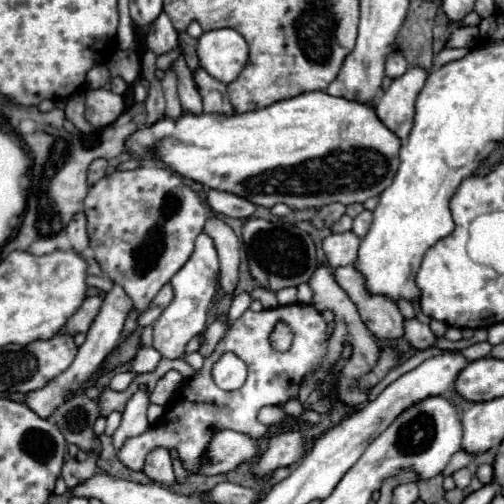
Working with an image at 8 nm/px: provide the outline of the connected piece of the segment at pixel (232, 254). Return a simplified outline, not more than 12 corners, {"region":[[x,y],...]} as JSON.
{"region":[[212,216],[204,232],[214,240],[220,260],[222,294],[238,282],[240,240]]}

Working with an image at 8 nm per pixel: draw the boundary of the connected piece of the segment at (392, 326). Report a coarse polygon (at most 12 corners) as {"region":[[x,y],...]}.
{"region":[[354,266],[334,278],[376,338],[402,338],[404,316],[386,296],[370,294]]}

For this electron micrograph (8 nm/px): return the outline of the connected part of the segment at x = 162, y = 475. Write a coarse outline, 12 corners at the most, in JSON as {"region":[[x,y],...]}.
{"region":[[148,454],[144,474],[158,484],[174,484],[170,454]]}

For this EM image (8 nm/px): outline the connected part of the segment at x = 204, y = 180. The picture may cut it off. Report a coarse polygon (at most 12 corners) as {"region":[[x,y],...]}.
{"region":[[306,92],[126,138],[256,206],[380,196],[400,138],[372,104]]}

